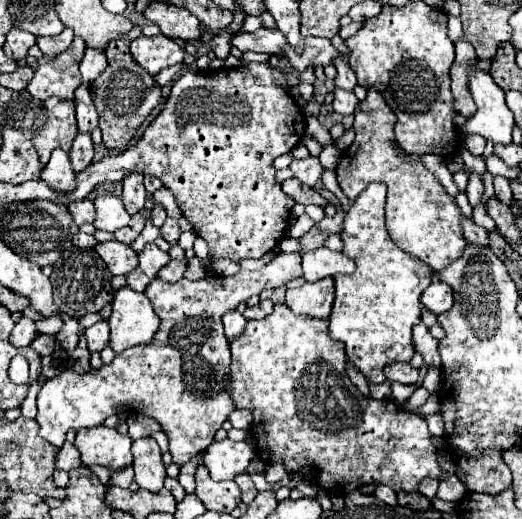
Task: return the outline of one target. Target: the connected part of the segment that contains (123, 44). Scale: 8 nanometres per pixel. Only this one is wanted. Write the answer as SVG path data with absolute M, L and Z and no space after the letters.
M133 27L129 33L125 33L125 37L117 37L105 47L107 67L89 87L93 103L99 113L103 145L109 151L125 149L129 141L135 137L139 125L147 119L147 115L157 107L161 99L161 87L155 85L155 79L147 71L143 71L129 53L129 43L139 35L141 35L141 27Z

